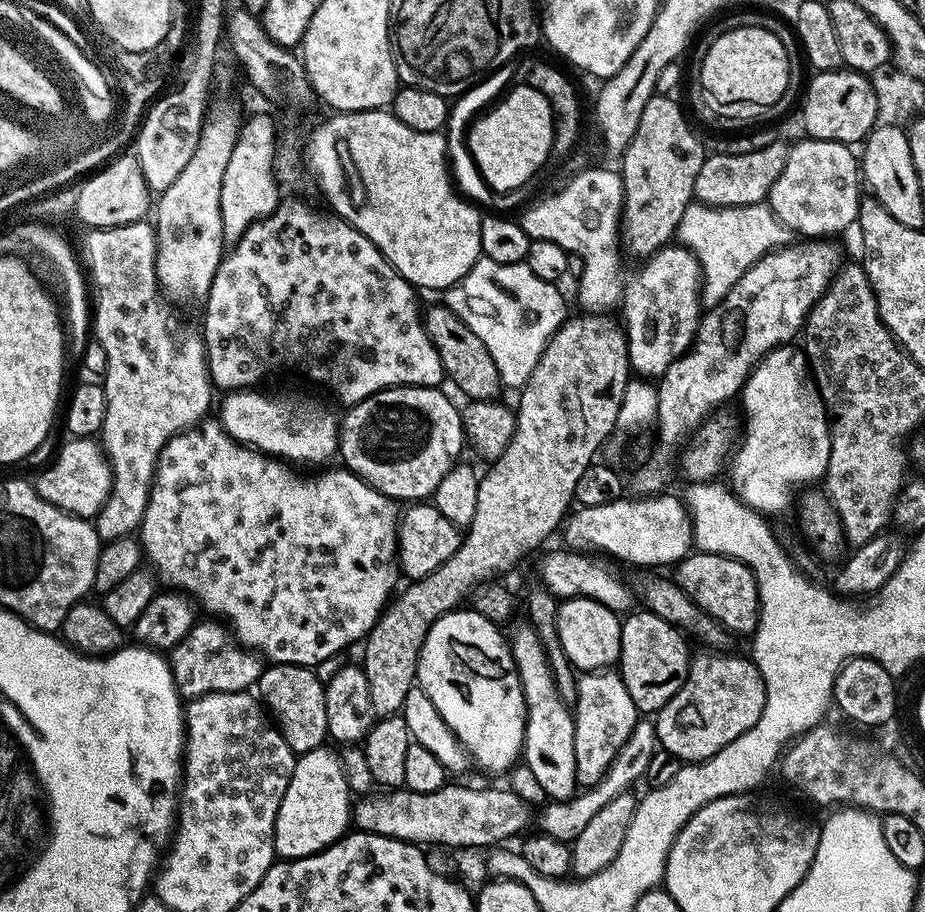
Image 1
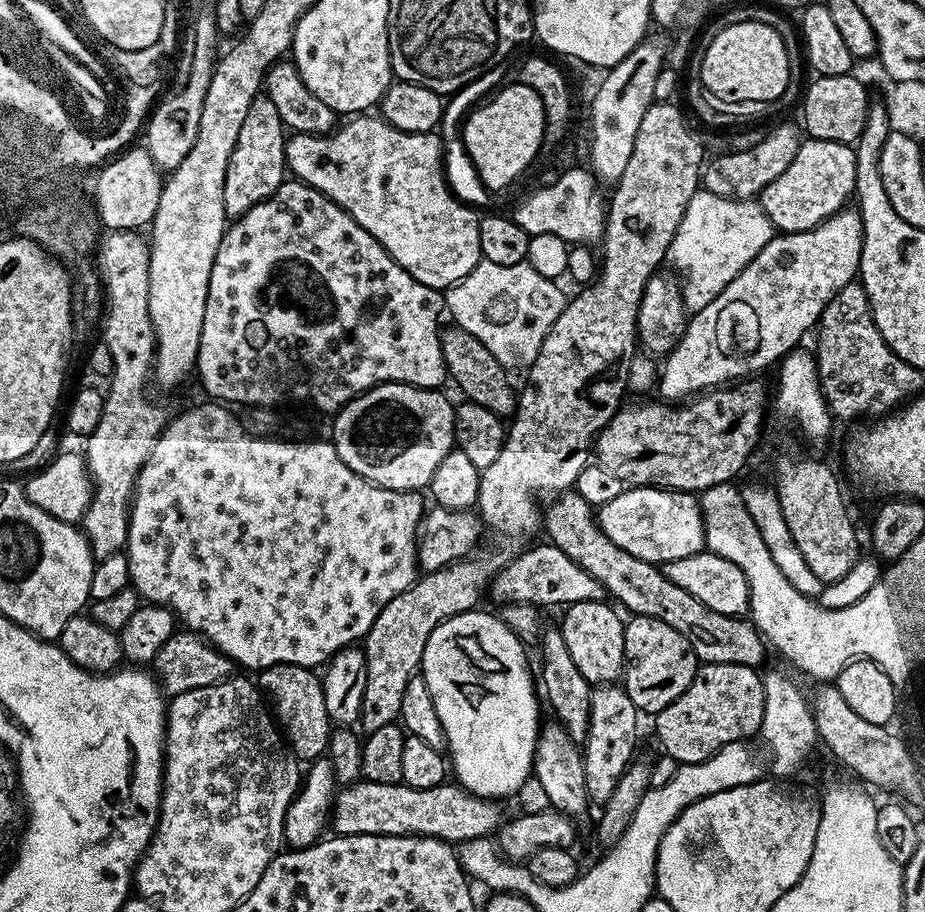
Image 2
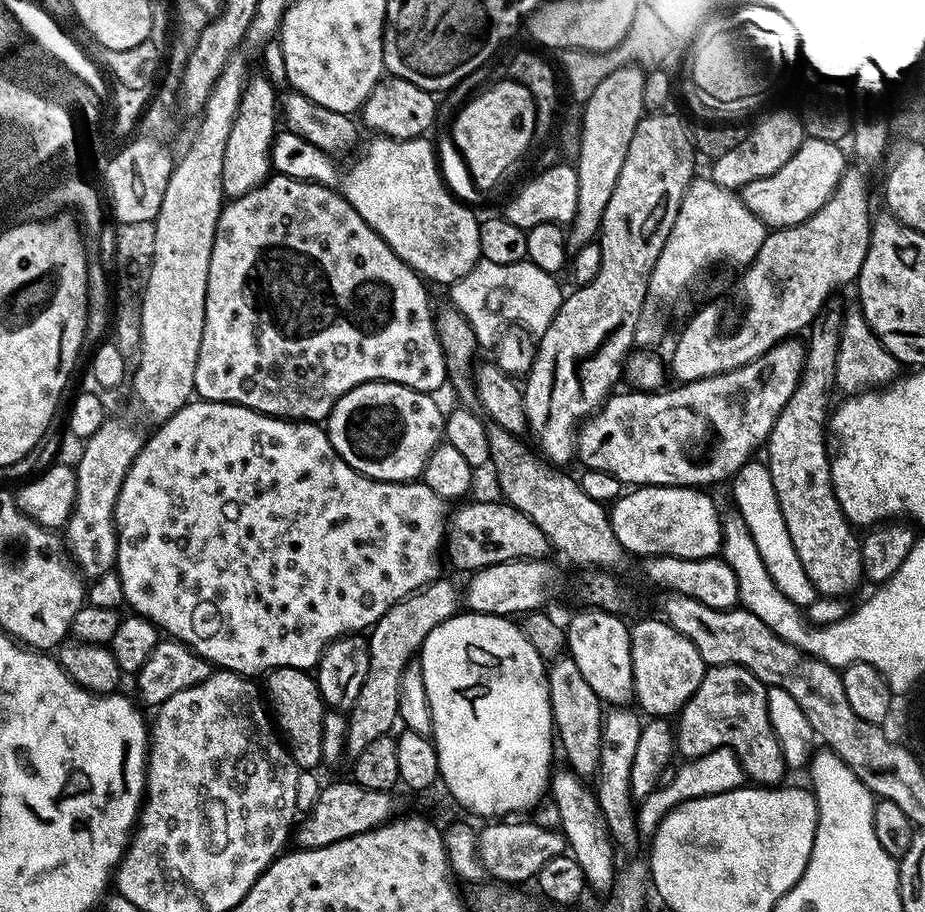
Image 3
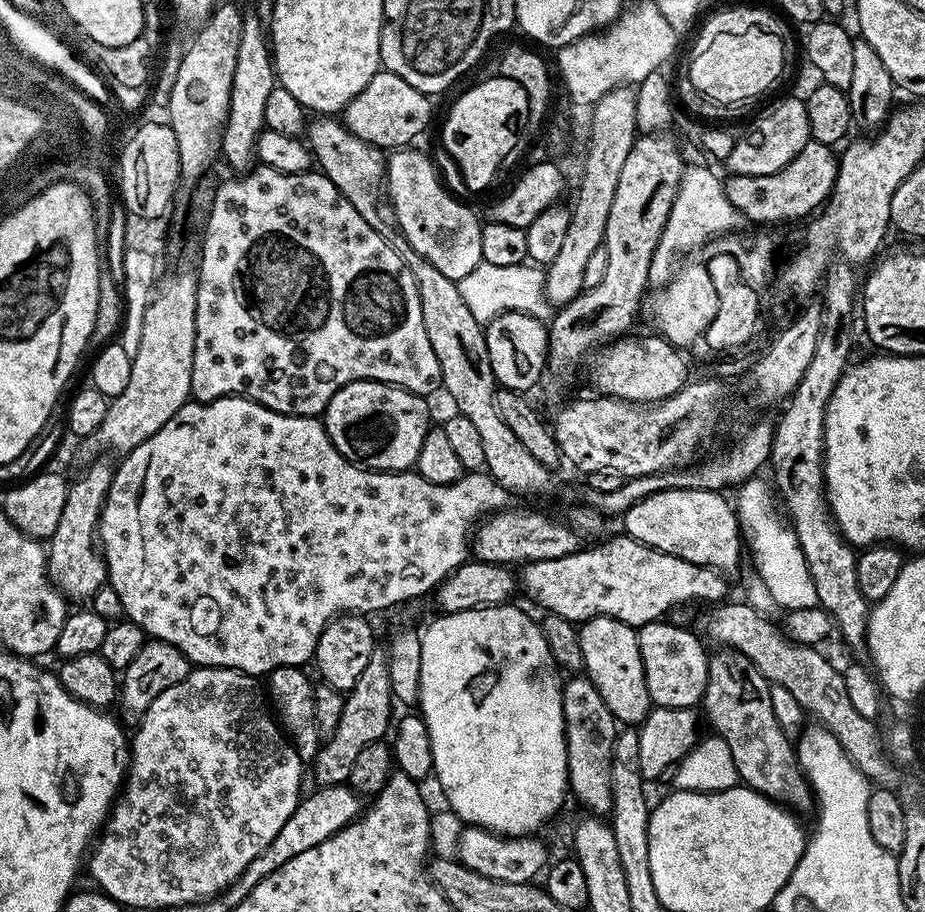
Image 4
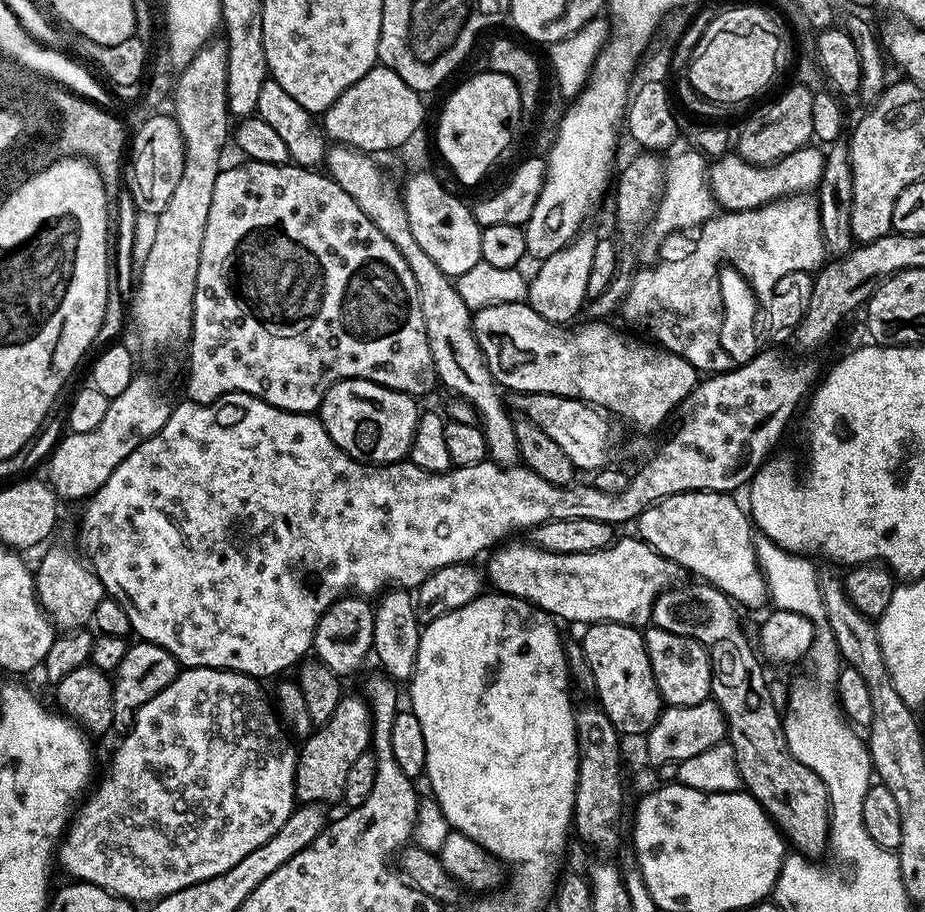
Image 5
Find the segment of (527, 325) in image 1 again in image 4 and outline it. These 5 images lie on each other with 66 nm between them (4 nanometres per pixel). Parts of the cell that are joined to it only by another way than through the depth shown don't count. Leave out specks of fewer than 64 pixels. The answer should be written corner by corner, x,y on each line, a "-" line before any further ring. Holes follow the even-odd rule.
482,262
474,266
466,278
456,281
456,285
470,314
474,314
474,318
478,318
478,322
485,326
504,312
525,312
541,318
547,317
550,312
544,293
544,272
528,262
518,266
490,266

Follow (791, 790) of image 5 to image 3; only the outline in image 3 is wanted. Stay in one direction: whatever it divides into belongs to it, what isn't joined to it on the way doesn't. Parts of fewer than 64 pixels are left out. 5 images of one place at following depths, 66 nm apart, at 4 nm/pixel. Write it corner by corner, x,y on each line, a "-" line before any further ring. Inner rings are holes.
713,664
707,669
694,694
674,720
674,748
691,758
712,751
714,742
731,748
749,781
776,786
786,773
784,755
772,729
768,713
768,688
748,668
737,664

